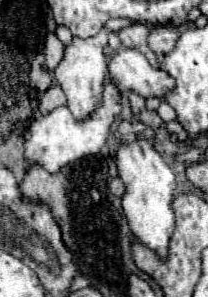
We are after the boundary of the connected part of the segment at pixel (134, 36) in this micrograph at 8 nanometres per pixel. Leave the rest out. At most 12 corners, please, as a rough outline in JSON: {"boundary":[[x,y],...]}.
{"boundary":[[132,23],[118,31],[124,47],[140,51],[150,65],[158,65],[146,43],[144,23]]}

